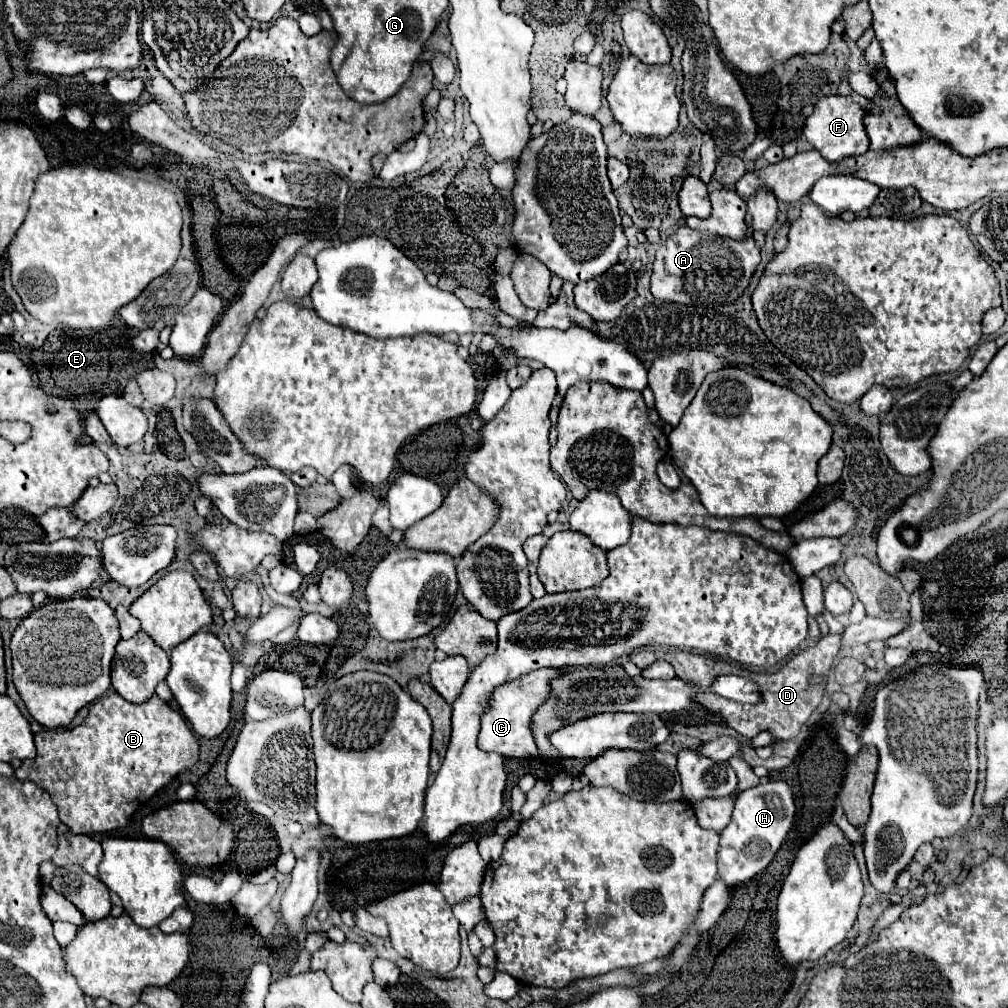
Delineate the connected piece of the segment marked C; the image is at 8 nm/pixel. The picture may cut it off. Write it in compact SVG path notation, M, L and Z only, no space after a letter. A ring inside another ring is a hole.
M539 669L539 671L531 671L529 675L521 675L513 681L507 681L503 685L497 685L491 691L487 711L481 715L481 731L477 737L479 749L493 751L503 757L517 757L517 759L535 757L537 747L531 745L529 721L531 721L531 715L535 713L535 709L551 695L549 681L559 673L561 671L557 671L557 669Z

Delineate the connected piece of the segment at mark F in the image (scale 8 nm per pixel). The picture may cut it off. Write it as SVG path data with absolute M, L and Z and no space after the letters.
M829 95L829 97L823 97L815 105L815 111L807 117L805 127L803 127L803 135L823 155L823 159L827 159L831 163L835 163L843 157L863 155L869 149L867 131L863 127L863 115L865 115L865 111L857 103L853 103L851 97Z

